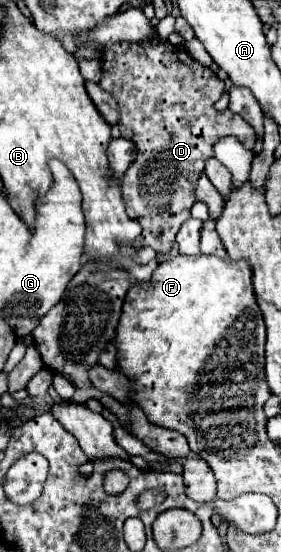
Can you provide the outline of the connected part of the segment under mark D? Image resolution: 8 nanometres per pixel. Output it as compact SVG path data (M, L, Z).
M158 33L144 41L124 41L124 43L108 43L102 53L102 81L100 85L114 95L120 107L120 133L124 139L134 141L138 153L136 161L128 167L120 189L122 199L126 203L126 215L136 219L142 225L142 235L134 239L134 247L152 247L156 253L170 253L178 229L188 221L190 209L198 203L196 185L200 175L204 173L204 165L210 157L214 157L214 145L222 137L236 137L248 151L254 149L256 133L240 115L232 111L216 111L214 103L224 93L224 81L216 77L210 67L204 67L196 59L188 55L186 49L178 49L168 41L162 41Z

